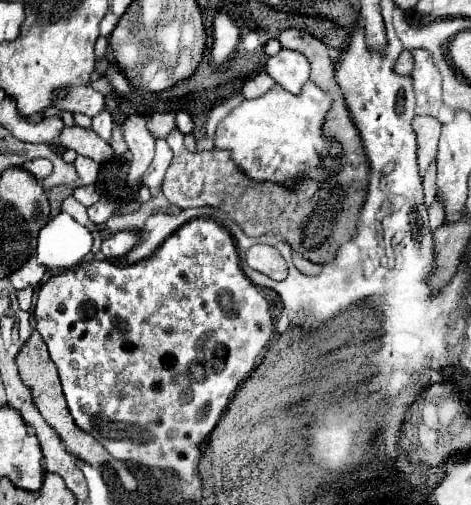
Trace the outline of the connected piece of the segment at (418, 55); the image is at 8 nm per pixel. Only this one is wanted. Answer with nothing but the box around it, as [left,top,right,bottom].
[411,50,443,118]

